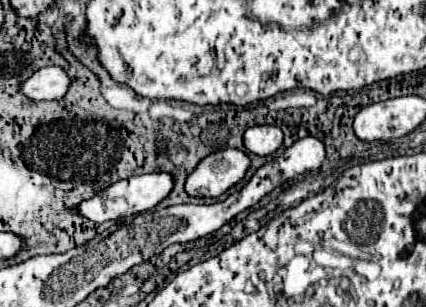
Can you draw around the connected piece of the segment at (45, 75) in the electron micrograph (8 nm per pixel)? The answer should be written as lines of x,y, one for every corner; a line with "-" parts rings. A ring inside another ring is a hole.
50,65
50,67
42,67
28,81
24,81
20,91
34,101
52,101
52,99
62,99
68,93
72,81
74,77
70,77
68,71

